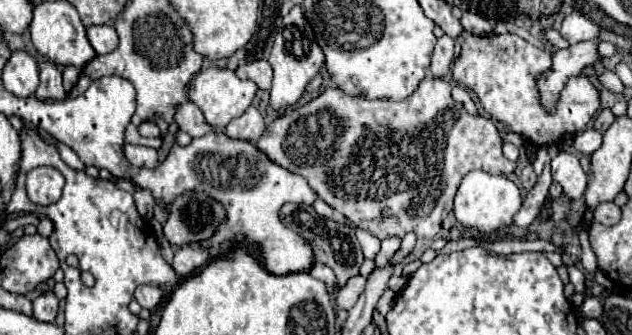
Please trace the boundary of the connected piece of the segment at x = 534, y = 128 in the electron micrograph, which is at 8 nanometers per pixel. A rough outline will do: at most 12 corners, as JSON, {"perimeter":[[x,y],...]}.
{"perimeter":[[466,34],[452,80],[534,146],[600,108],[582,74],[556,112],[538,100],[549,53],[516,34]]}

